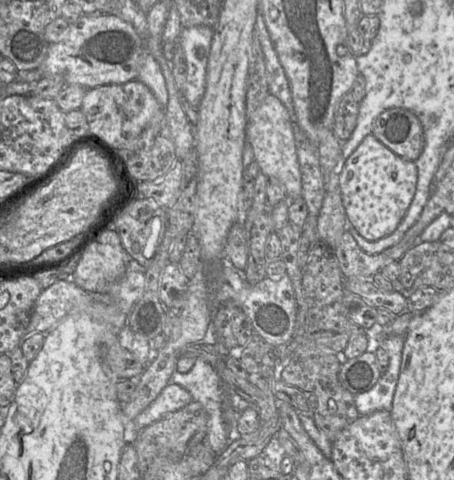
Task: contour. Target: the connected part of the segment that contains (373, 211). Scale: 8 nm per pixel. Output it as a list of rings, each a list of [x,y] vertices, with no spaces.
[[[372,133],[344,161],[338,175],[348,223],[369,241],[383,238],[398,227],[411,205],[418,183],[415,161],[398,156]]]

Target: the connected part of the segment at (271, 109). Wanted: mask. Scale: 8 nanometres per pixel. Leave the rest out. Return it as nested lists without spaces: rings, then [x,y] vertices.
[[[269,93],[252,115],[247,116],[246,142],[252,146],[254,161],[260,171],[278,179],[285,187],[286,196],[297,199],[302,196],[302,176],[293,126],[285,105]]]

